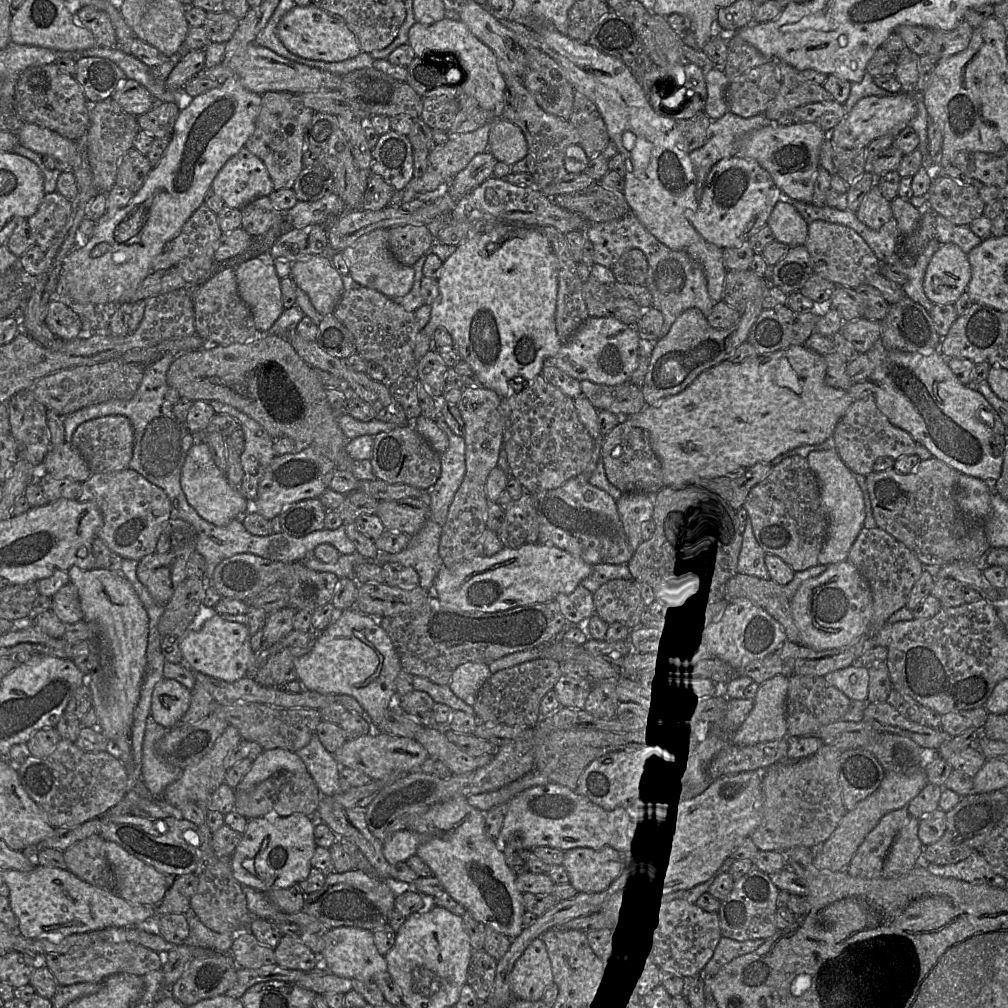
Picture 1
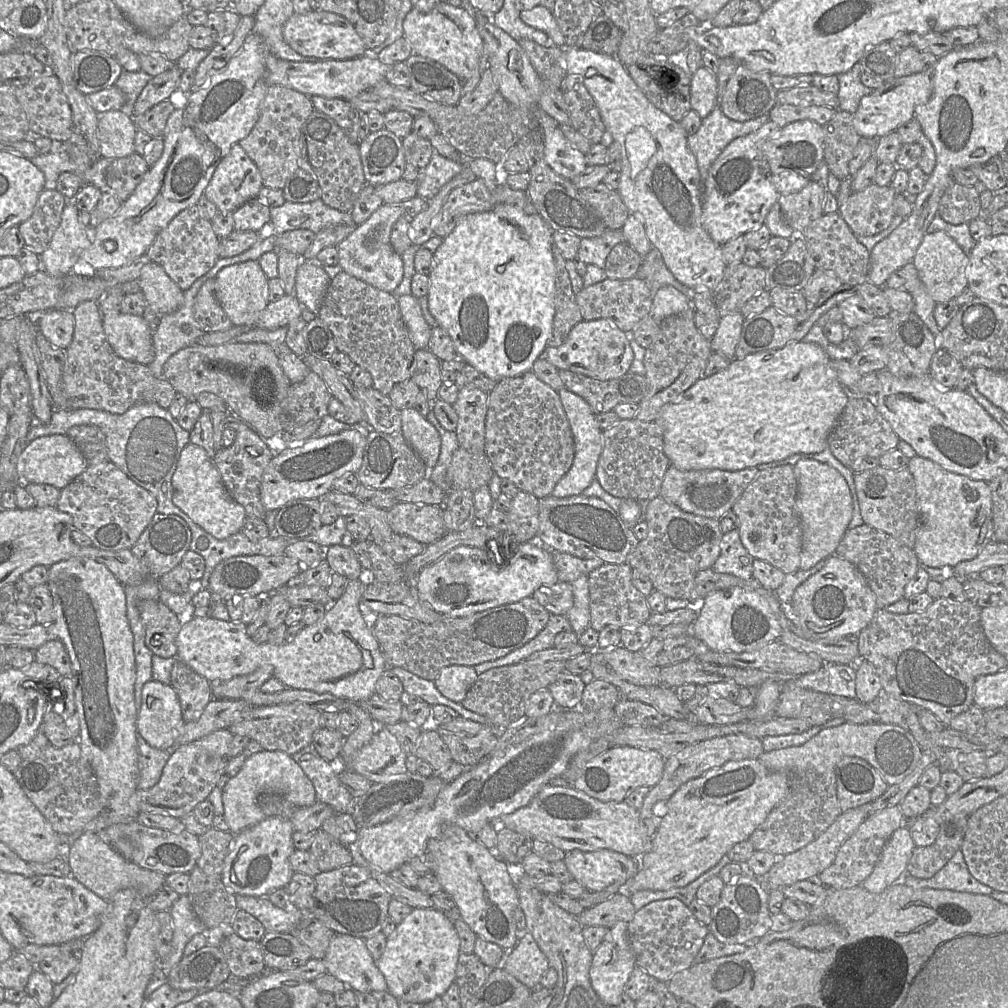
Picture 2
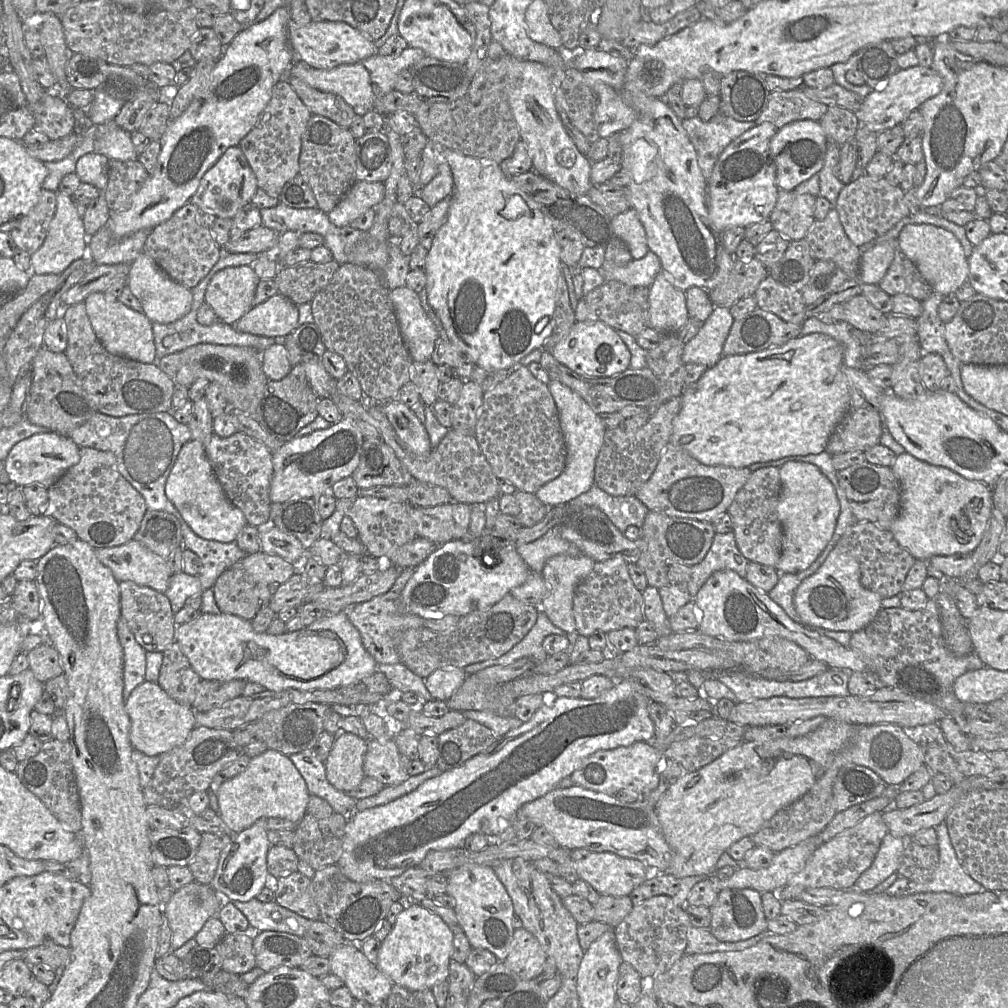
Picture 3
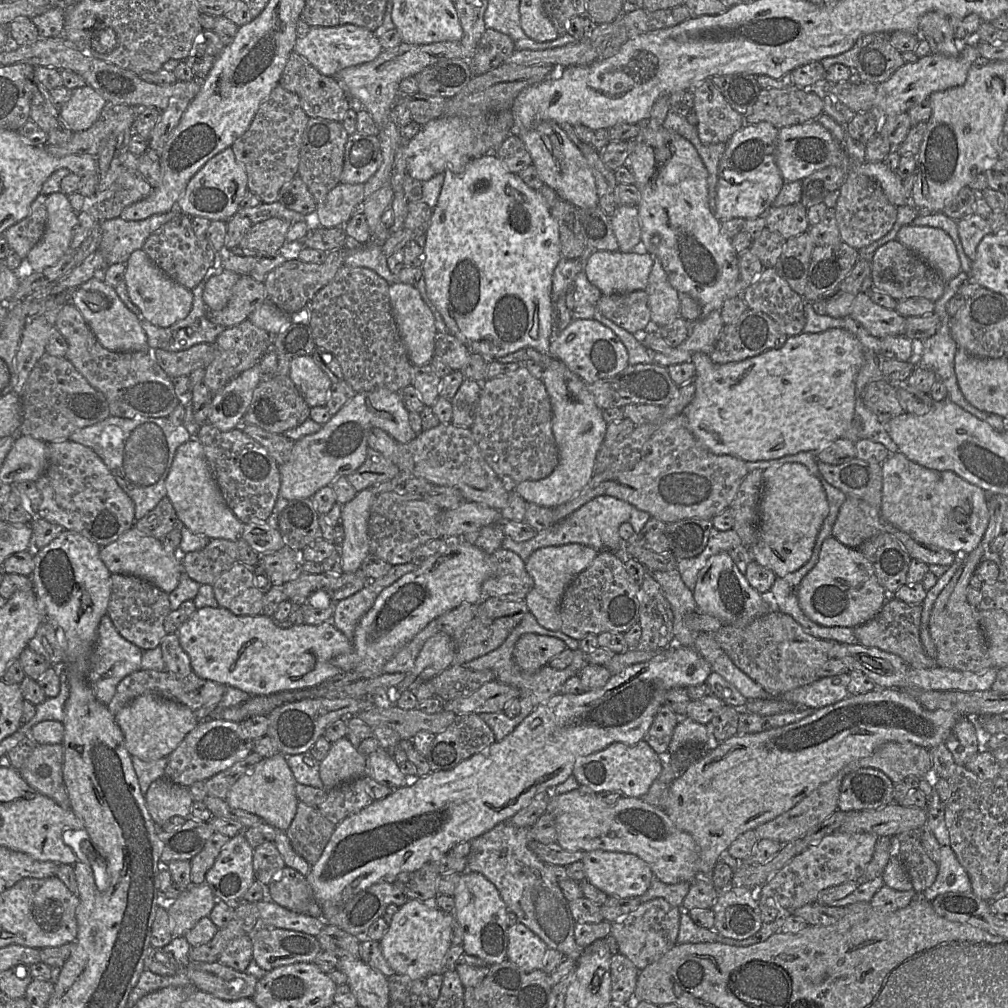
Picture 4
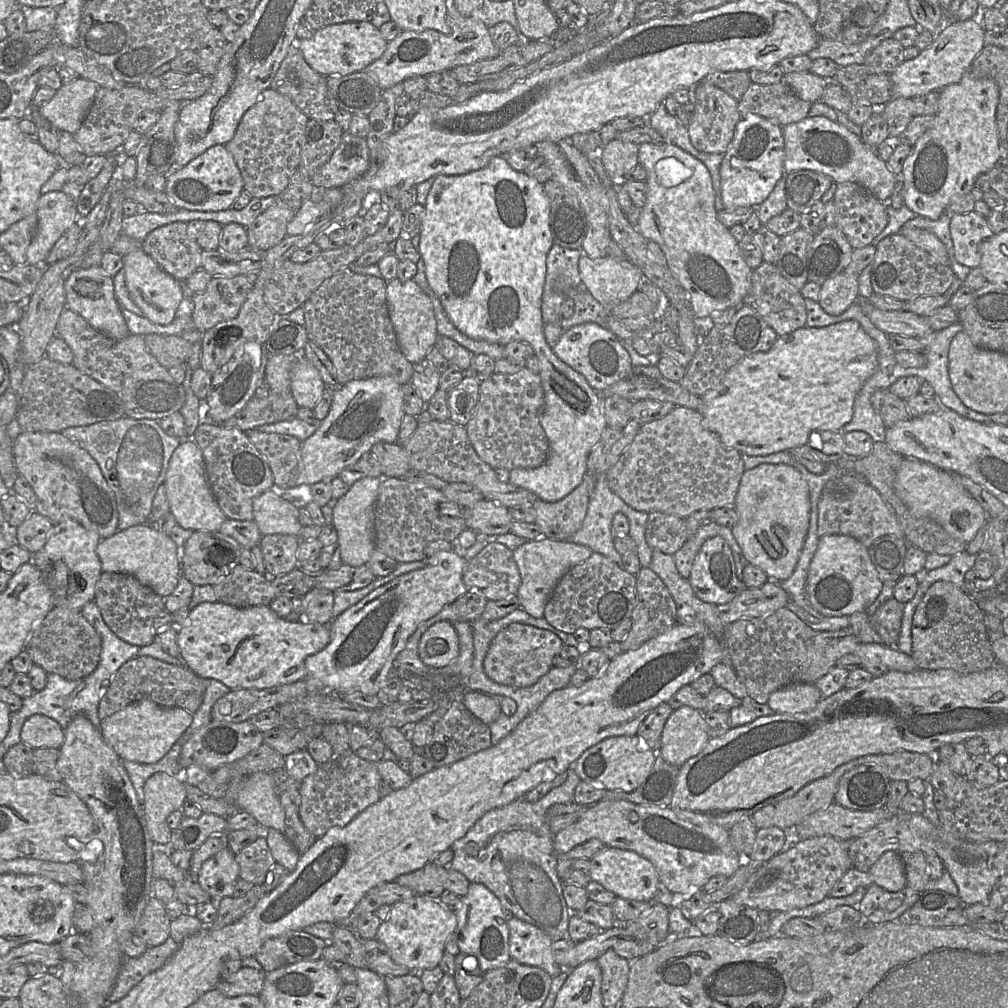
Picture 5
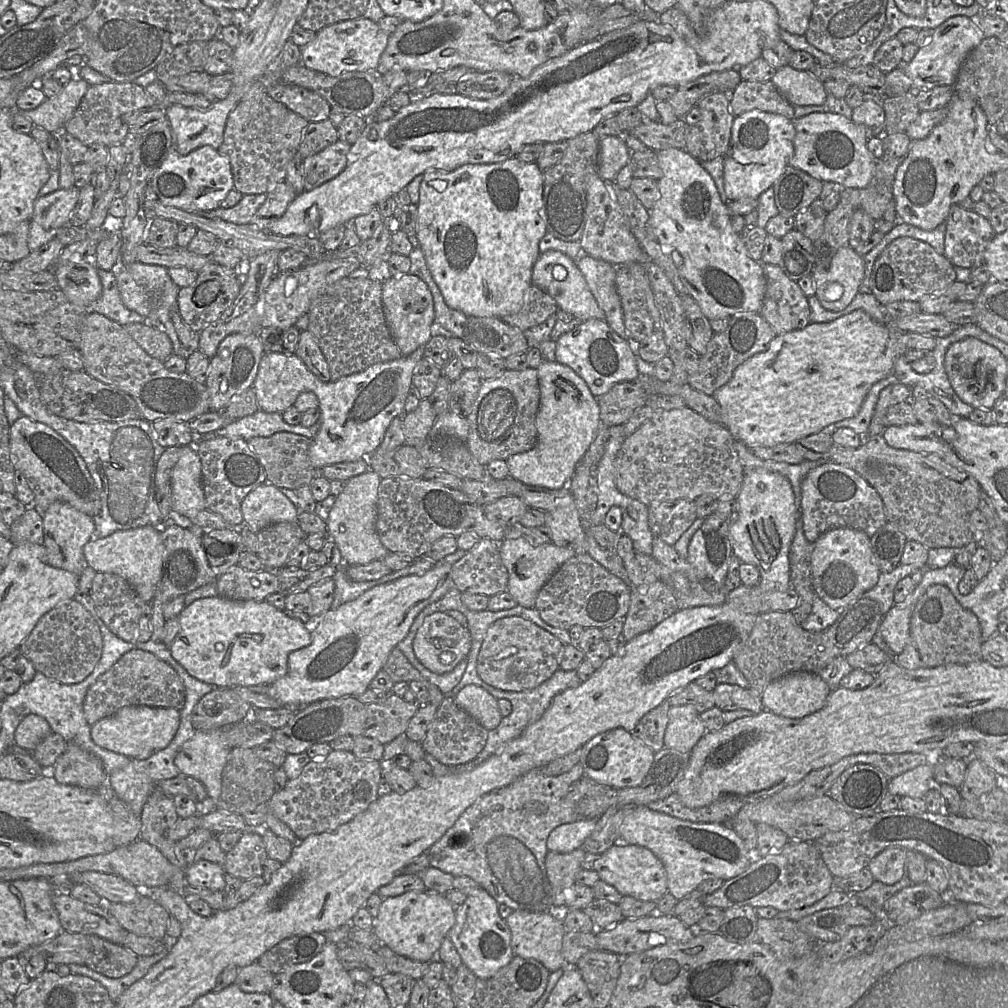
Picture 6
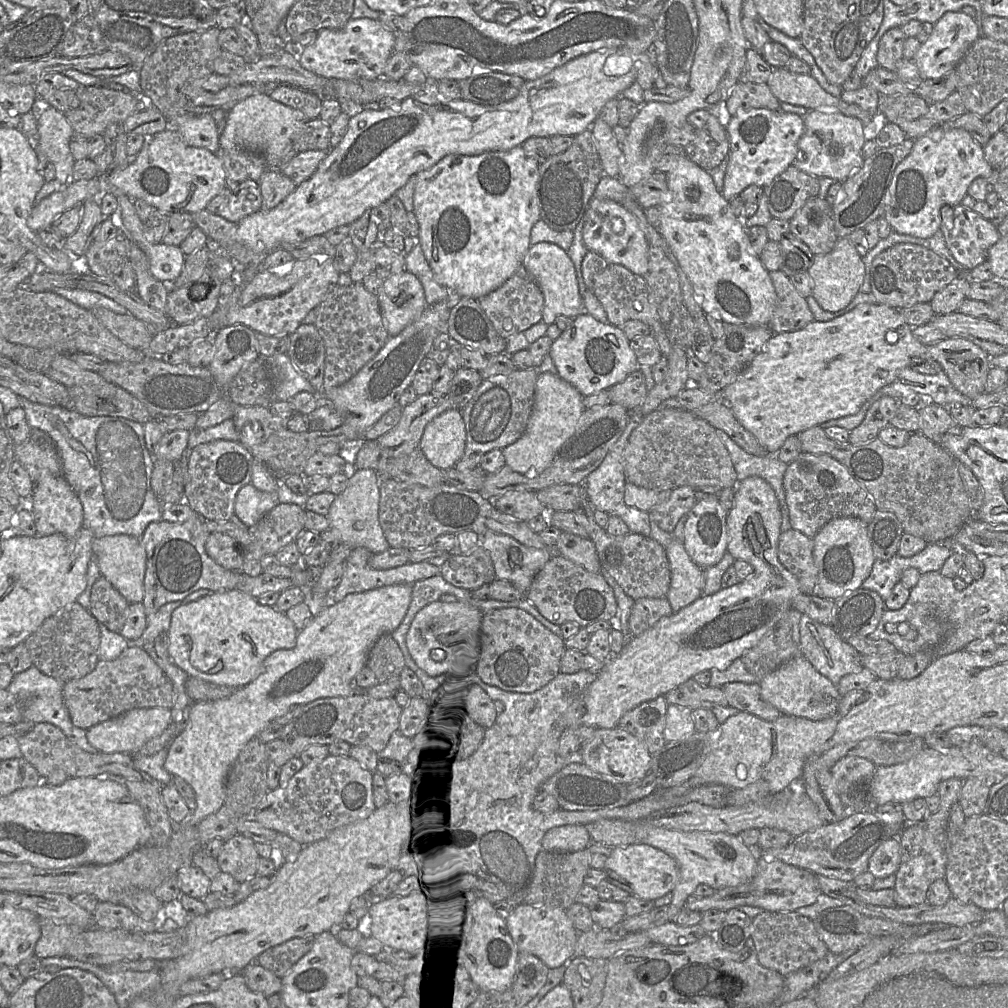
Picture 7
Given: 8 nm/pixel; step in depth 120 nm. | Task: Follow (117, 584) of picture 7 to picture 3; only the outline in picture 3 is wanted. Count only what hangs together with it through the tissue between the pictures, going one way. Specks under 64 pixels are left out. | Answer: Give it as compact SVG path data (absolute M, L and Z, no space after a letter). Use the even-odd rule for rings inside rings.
M135 539L119 546L96 549L95 553L118 581L132 581L164 593L174 575L167 559Z

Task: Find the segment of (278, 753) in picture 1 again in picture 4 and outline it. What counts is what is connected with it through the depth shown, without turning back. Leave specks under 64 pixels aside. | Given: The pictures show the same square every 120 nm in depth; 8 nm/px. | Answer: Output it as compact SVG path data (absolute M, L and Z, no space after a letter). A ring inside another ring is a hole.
M279 753L263 758L248 773L240 777L230 788L225 801L235 809L259 816L264 823L277 830L285 831L297 811L299 799L295 792L296 783L286 758Z

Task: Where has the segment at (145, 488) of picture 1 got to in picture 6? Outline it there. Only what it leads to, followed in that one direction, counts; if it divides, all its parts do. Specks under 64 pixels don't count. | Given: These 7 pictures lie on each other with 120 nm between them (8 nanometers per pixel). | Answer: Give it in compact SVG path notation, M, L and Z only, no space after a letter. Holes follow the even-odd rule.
M22 415L10 426L10 458L15 470L27 479L34 492L35 509L43 516L54 502L64 502L91 518L101 509L99 492L85 461L60 434L41 422Z

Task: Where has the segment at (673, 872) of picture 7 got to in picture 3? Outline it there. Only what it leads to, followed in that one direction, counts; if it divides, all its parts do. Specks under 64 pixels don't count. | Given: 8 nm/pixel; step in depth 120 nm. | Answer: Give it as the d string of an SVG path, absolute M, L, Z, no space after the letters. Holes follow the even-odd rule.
M586 849L571 850L570 859L580 880L587 882L601 896L628 896L650 874L641 861L624 858L608 852L593 852Z

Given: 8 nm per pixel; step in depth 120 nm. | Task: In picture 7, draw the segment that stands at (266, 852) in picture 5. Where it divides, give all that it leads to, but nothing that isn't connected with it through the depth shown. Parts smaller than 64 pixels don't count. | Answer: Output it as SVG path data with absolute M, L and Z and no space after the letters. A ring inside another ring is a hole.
M237 834L224 840L216 859L221 871L231 874L239 883L242 883L257 875L259 858L256 842Z

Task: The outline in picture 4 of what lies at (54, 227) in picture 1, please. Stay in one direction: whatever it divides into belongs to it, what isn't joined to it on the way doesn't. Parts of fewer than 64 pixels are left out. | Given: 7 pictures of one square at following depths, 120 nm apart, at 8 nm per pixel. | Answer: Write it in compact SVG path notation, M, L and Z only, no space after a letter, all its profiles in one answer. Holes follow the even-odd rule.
M39 194L30 206L27 217L10 226L3 232L11 251L25 260L30 250L41 240L47 222L46 199Z

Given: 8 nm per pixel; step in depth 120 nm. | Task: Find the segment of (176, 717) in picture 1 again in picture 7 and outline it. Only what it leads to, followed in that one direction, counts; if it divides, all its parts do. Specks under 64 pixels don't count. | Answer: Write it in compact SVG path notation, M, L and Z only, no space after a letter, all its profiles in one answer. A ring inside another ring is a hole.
M135 708L90 727L86 730L86 738L99 752L133 754L138 752L148 741L159 736L171 722L171 709Z

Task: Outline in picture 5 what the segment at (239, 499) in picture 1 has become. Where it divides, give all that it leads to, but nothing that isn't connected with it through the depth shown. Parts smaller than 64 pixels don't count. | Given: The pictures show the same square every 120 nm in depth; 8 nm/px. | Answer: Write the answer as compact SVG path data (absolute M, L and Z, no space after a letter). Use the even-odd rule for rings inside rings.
M193 440L180 444L173 451L164 484L170 513L180 527L191 531L217 532L223 522L227 520L211 491L202 451Z

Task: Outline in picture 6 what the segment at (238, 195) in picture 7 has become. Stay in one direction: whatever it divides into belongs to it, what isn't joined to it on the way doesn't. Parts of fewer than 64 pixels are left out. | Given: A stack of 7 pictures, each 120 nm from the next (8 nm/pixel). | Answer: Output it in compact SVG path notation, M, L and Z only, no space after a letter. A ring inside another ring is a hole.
M266 193L245 194L239 203L231 208L217 208L211 211L195 210L193 212L205 217L217 217L234 224L249 224L265 200Z

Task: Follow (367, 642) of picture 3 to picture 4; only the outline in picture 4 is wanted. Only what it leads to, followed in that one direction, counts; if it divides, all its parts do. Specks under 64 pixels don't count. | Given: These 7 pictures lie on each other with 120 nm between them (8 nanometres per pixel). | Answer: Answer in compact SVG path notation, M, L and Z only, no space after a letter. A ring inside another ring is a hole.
M411 562L394 565L381 578L368 580L361 590L335 603L331 622L352 641L357 624L371 609L378 595L403 575L415 571L417 568Z

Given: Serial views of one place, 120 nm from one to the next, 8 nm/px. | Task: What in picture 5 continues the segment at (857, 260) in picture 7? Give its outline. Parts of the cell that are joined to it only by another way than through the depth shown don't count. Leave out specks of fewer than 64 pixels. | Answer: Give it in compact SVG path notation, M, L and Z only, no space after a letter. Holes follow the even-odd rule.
M845 271L825 281L820 287L819 304L830 315L845 312L859 298L858 276Z

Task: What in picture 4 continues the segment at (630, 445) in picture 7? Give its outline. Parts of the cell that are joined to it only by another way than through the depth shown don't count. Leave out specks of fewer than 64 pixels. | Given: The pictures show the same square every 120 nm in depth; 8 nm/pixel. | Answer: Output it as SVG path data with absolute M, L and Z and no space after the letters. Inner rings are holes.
M685 413L679 414L666 422L649 439L649 451L628 471L606 470L594 474L589 483L571 500L553 508L554 523L566 519L581 506L597 496L609 495L628 502L638 510L647 512L652 518L664 523L679 520L712 518L728 509L737 491L748 474L745 462L731 455L716 455L704 448L688 427Z

